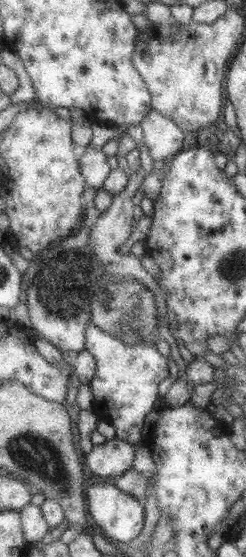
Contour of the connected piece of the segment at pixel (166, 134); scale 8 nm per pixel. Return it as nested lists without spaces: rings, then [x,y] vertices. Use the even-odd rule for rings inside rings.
[[[152,108],[140,123],[144,130],[144,144],[153,161],[166,161],[181,148],[184,130],[171,118]]]

